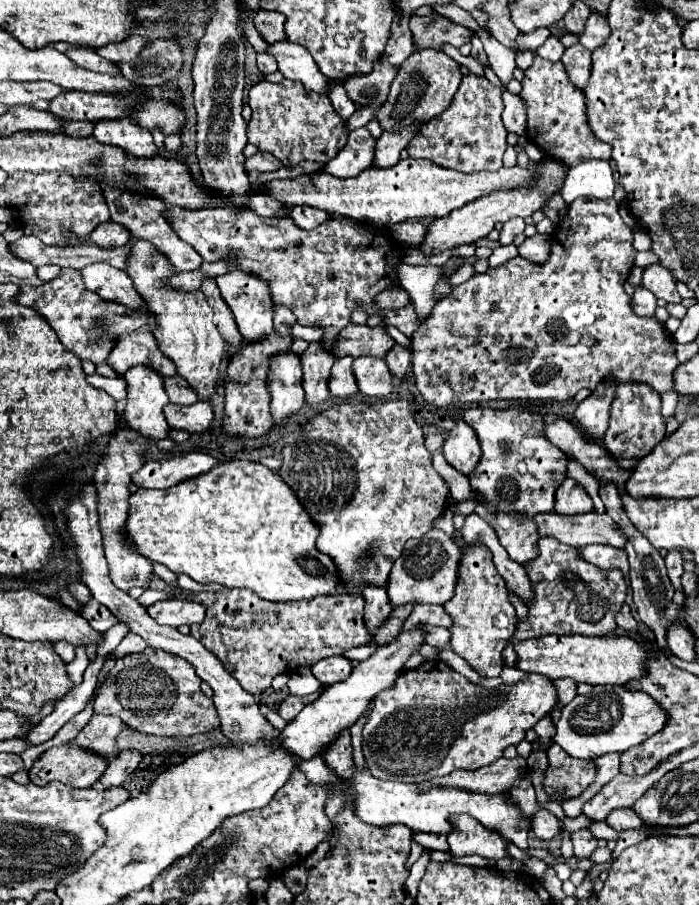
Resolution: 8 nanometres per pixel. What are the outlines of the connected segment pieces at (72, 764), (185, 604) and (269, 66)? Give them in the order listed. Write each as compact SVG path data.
M64 744L46 750L28 770L28 776L36 786L46 786L58 780L66 786L90 788L100 780L104 770L104 758L94 758L94 754L86 754L86 750L78 746Z
M170 598L170 600L162 600L156 602L152 606L148 606L148 614L164 626L182 626L182 624L202 624L204 616L206 616L206 608L198 602L192 600L180 600L180 598Z
M258 54L258 68L264 72L264 74L272 74L278 70L274 58L270 58L270 54Z

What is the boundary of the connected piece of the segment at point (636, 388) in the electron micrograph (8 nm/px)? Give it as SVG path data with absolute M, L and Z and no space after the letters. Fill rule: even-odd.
M618 384L616 394L610 406L610 424L602 438L604 448L616 460L622 458L644 458L652 452L652 448L664 438L666 422L660 414L660 394L642 384Z

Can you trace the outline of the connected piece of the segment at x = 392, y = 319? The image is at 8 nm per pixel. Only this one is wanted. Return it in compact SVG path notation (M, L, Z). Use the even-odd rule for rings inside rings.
M408 304L406 308L394 312L394 310L384 310L382 312L384 318L386 318L386 324L392 324L396 326L402 334L406 334L408 338L412 336L412 332L420 326L420 320L416 318L416 312L414 312L414 304Z

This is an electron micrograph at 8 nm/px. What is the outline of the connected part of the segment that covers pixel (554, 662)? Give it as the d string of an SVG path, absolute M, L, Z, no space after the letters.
M550 634L534 640L524 640L514 644L514 652L518 656L516 668L522 672L546 674L552 680L574 678L576 682L588 684L626 684L628 680L642 676L646 658L656 658L654 652L638 646L638 642L630 638L588 638L580 634Z

